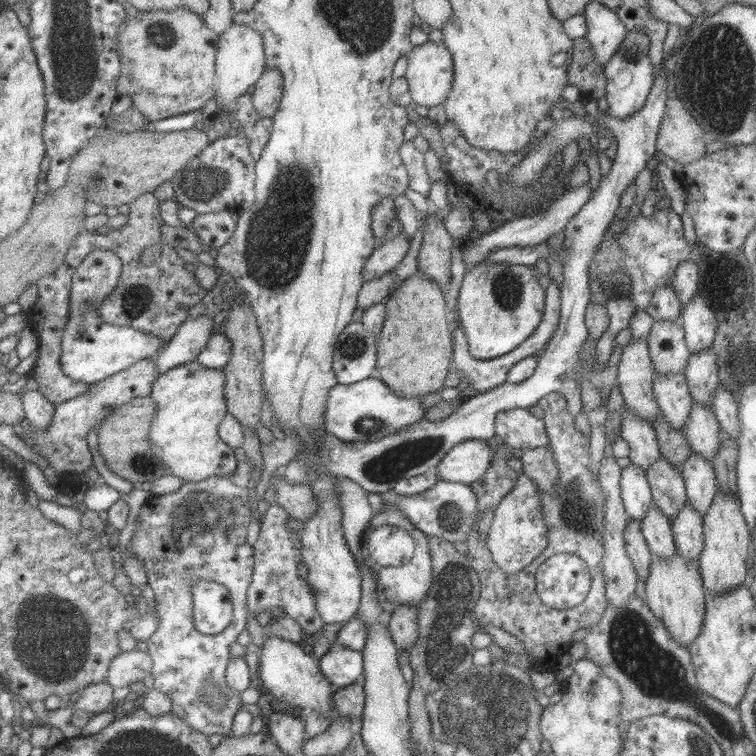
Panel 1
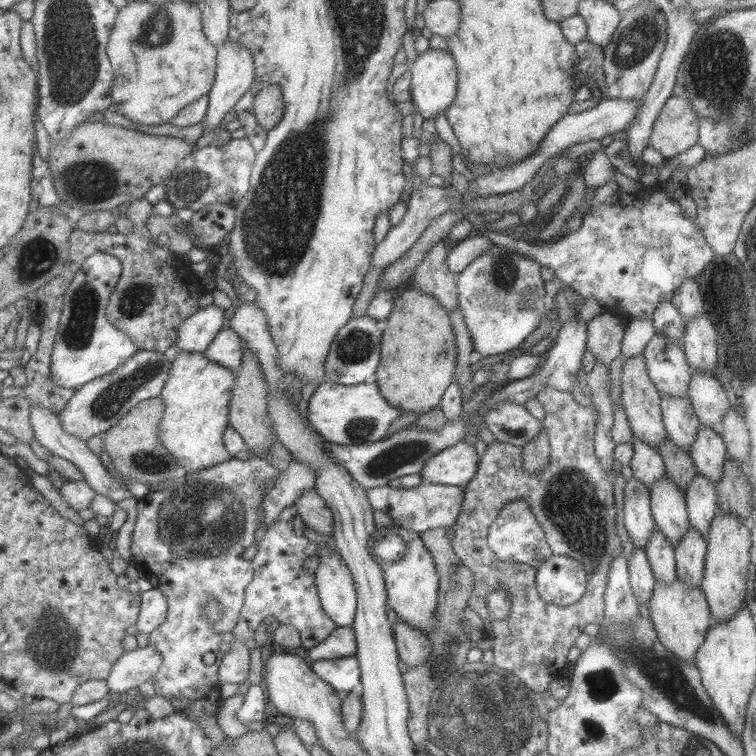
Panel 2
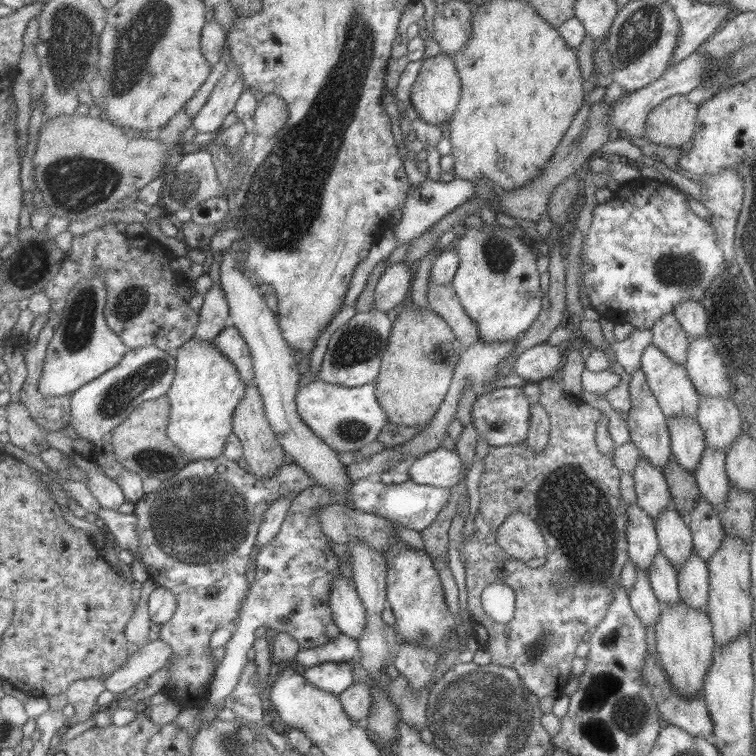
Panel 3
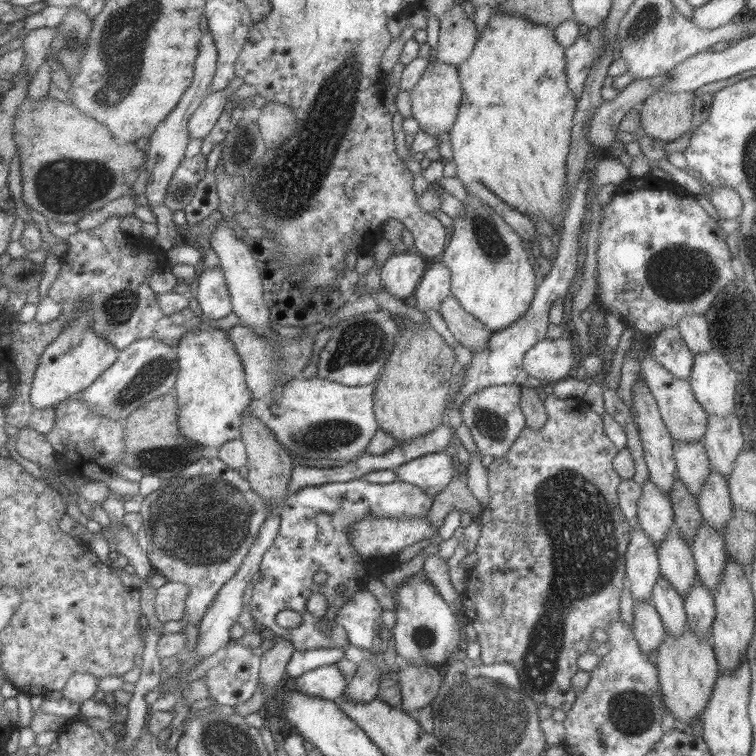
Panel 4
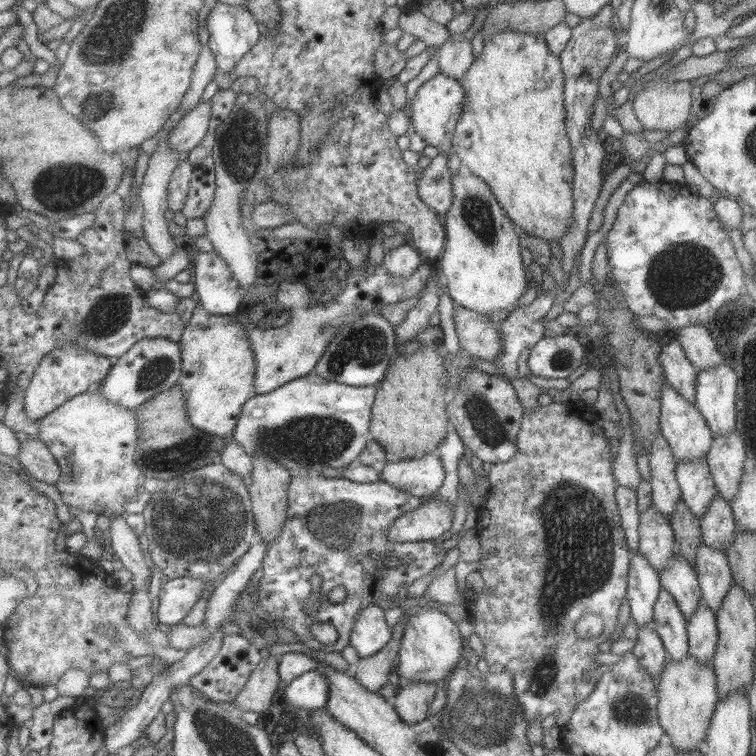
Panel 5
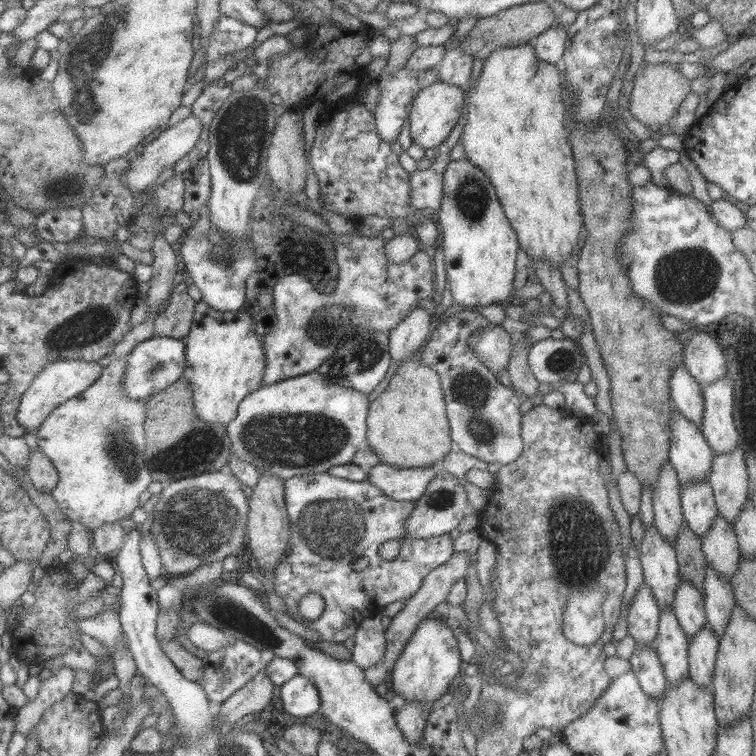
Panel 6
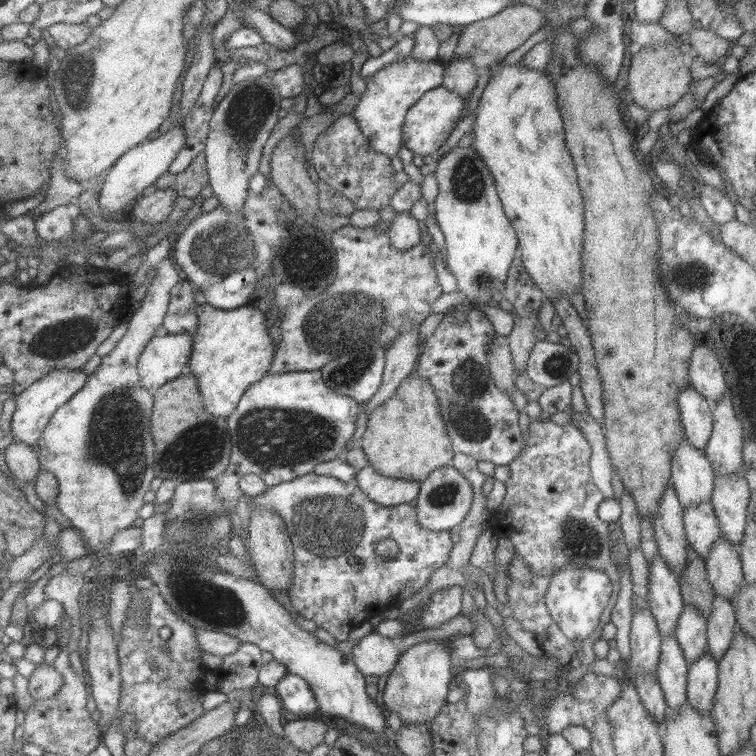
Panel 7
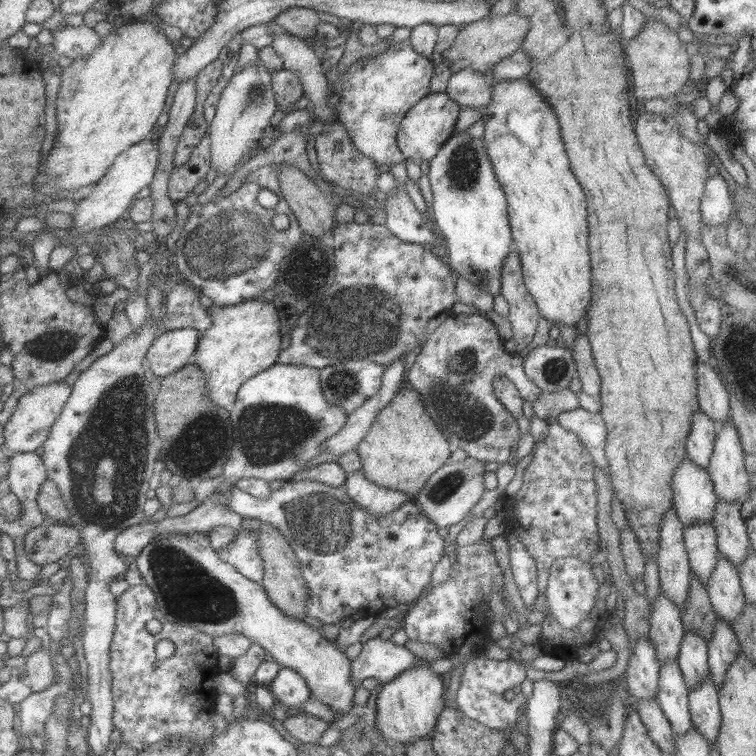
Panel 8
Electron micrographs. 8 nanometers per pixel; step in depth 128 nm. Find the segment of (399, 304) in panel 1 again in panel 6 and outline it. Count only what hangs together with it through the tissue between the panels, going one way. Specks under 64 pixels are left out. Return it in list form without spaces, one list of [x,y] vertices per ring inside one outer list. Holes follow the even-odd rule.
[[[413,358],[397,368],[388,386],[367,409],[367,445],[383,464],[394,468],[427,468],[450,452],[450,428],[437,373]]]

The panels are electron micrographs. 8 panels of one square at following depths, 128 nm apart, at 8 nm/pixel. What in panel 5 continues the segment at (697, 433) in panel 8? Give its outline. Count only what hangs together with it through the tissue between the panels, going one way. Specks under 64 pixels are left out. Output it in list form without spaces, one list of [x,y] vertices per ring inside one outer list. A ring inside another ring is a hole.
[[[671,340],[659,351],[658,362],[663,370],[664,383],[689,404],[695,402],[697,369],[689,363],[677,340]]]

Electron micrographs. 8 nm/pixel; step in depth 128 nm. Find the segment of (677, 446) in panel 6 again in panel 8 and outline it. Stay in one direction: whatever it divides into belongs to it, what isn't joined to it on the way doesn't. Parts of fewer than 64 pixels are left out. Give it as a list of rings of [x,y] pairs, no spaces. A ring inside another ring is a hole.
[[[685,458],[673,473],[671,490],[673,509],[681,526],[712,520],[718,498],[705,468]]]

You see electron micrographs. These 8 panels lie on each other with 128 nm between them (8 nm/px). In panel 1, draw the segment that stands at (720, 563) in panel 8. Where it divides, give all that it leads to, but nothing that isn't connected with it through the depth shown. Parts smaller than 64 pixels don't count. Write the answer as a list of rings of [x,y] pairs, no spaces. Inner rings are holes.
[[[693,400],[683,432],[691,452],[709,460],[717,455],[721,430],[709,406],[703,406]]]

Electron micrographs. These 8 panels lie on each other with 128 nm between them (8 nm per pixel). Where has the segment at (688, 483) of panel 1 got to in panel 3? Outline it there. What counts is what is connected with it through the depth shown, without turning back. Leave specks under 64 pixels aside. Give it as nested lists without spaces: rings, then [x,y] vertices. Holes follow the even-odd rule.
[[[698,497],[686,521],[692,536],[692,552],[707,564],[724,537],[718,512],[706,500]]]

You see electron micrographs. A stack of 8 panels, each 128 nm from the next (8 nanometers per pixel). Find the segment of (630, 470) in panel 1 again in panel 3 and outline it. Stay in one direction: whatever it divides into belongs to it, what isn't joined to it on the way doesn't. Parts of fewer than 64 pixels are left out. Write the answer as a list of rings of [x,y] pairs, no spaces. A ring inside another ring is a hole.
[[[635,500],[633,504],[628,506],[626,515],[626,553],[628,559],[633,562],[635,571],[647,571],[659,550],[654,521],[640,509]]]

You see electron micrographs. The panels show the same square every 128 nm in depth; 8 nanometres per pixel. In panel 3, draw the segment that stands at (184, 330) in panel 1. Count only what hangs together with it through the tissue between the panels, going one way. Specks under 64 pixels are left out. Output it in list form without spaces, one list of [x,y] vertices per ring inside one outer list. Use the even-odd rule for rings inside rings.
[[[213,284],[204,294],[199,322],[195,327],[193,340],[214,342],[231,323],[230,304],[220,284]]]

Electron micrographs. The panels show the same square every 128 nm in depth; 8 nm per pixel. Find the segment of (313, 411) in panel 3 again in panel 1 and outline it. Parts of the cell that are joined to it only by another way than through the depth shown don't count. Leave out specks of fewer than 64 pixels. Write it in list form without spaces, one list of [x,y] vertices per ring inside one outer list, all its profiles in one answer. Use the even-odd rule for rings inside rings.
[[[367,378],[355,385],[337,384],[327,399],[327,410],[324,414],[326,432],[347,442],[368,442],[389,436],[398,428],[409,426],[425,418],[421,408],[420,397],[399,397],[385,383]]]

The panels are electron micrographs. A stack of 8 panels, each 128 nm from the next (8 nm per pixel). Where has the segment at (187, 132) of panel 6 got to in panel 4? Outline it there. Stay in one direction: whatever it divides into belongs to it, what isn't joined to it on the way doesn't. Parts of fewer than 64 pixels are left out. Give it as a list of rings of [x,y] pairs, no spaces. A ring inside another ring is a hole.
[[[223,90],[208,94],[201,107],[193,114],[189,123],[190,138],[204,139],[215,128],[217,121],[223,116],[225,106],[229,104]]]

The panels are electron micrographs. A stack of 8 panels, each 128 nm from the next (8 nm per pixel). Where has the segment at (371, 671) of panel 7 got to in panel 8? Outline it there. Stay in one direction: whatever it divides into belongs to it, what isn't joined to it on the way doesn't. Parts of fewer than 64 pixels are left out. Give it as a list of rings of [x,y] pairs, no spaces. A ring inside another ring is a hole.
[[[378,636],[371,637],[364,643],[360,657],[352,662],[352,681],[357,687],[367,678],[385,684],[423,662],[427,663],[415,657],[403,645],[395,645]]]

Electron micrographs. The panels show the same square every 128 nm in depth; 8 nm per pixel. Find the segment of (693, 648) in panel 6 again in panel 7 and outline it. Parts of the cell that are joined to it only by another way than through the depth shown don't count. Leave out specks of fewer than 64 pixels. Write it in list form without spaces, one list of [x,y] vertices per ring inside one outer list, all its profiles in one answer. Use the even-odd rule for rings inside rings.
[[[708,649],[695,662],[689,662],[686,676],[686,703],[696,712],[712,715],[717,673],[717,662]]]

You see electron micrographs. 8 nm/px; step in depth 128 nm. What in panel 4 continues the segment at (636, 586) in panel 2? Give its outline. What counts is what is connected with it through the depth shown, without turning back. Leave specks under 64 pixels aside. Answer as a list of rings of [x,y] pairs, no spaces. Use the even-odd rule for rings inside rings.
[[[651,602],[633,605],[632,633],[641,654],[647,655],[657,650],[666,635],[661,619]]]

